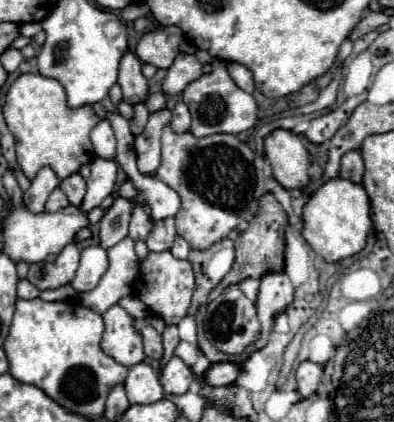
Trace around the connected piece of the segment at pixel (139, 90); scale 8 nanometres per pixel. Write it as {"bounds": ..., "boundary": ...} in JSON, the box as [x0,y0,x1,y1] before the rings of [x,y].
{"bounds":[117,50,149,104],"boundary":[[[127,50],[119,62],[117,82],[123,88],[123,100],[127,100],[129,104],[143,102],[149,92],[149,84],[141,74],[141,60],[131,50]]]}

